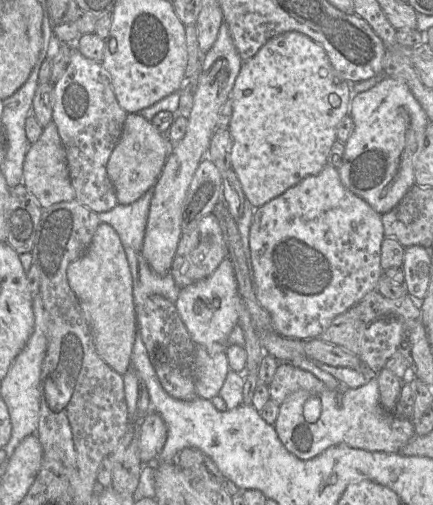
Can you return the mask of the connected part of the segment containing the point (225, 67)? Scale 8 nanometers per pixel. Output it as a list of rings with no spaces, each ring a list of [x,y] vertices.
[[[223,21],[216,41],[209,51],[203,55],[200,71],[195,76],[193,103],[188,116],[185,135],[177,144],[171,147],[163,170],[153,187],[142,255],[151,269],[159,275],[170,272],[182,235],[180,218],[183,202],[199,163],[207,156],[211,137],[217,129],[219,112],[231,96],[242,63],[243,60],[233,44],[228,26]]]

